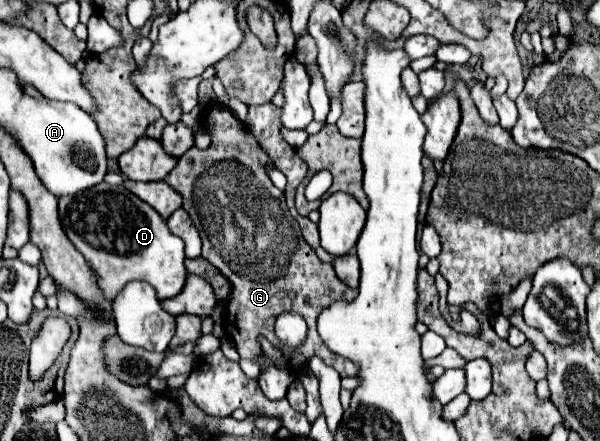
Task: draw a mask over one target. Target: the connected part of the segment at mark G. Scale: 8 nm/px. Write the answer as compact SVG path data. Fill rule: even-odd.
M216 104L216 106L208 108L206 118L204 118L204 126L212 134L210 146L206 150L200 150L200 148L192 146L178 160L178 166L172 170L172 174L168 174L168 178L164 178L164 180L184 196L184 206L182 208L188 210L188 214L192 216L198 232L200 232L200 238L202 238L202 258L206 258L210 264L214 264L232 284L232 294L230 294L230 302L228 302L228 320L230 320L232 326L226 326L228 338L234 342L238 354L242 358L248 358L248 360L260 360L262 358L262 348L258 344L260 334L266 336L272 342L272 346L282 350L282 354L284 354L282 358L272 360L272 362L260 362L260 370L264 370L268 366L278 366L278 368L290 370L290 372L298 372L298 370L308 366L308 358L318 356L328 366L332 366L340 376L356 376L356 366L352 362L332 354L324 346L324 342L320 342L320 338L316 334L316 316L320 314L322 306L326 306L334 300L354 300L358 290L348 288L344 282L340 282L332 264L322 262L316 256L314 248L302 238L298 222L288 212L284 192L278 190L268 176L268 170L274 168L274 162L258 146L258 142L250 134L250 130L222 104ZM244 174L248 178L248 194L240 196L238 184L244 184ZM286 310L300 312L304 316L306 324L308 324L306 340L298 348L292 348L292 350L288 346L280 348L282 342L274 334L274 320L276 320L278 314L282 314Z

